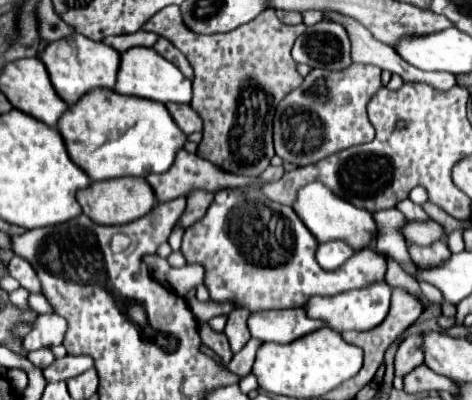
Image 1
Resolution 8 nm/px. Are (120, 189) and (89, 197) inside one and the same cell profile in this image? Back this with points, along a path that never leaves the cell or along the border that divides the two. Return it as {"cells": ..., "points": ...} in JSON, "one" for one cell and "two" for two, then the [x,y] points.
{"cells":"one","points":[[104,191]]}

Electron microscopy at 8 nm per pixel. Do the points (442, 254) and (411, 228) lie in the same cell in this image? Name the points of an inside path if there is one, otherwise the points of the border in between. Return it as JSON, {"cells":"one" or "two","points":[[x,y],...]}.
{"cells":"two","points":[[407,241],[412,241],[413,243],[418,243],[427,246],[435,243],[435,241],[444,240]]}

